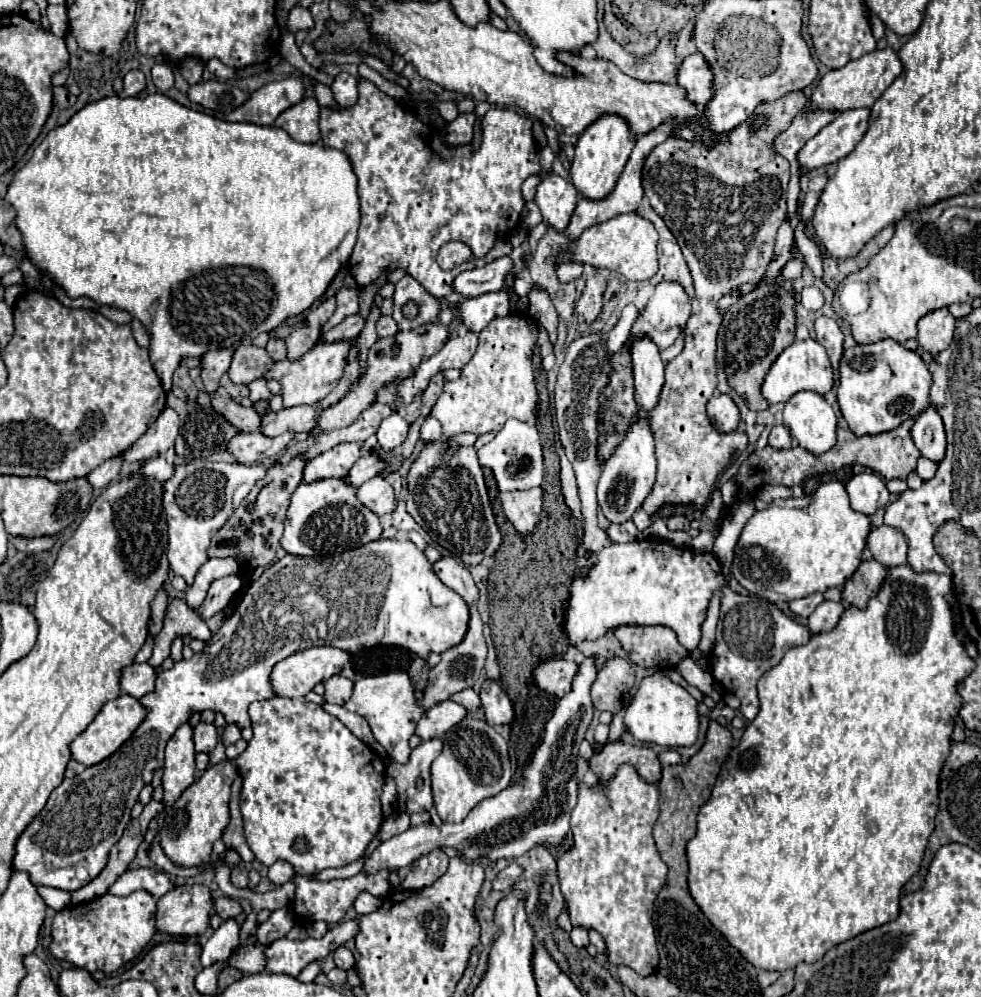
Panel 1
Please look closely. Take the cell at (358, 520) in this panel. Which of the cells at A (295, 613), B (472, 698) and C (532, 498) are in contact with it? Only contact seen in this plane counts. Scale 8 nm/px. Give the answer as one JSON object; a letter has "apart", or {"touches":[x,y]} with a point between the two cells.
{"A":{"touches":[333,555]},"B":"apart","C":"apart"}

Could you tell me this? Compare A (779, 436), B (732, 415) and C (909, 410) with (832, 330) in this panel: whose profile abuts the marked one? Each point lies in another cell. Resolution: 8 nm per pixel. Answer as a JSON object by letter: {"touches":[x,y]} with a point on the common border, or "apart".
{"A":"apart","B":"apart","C":{"touches":[838,365]}}

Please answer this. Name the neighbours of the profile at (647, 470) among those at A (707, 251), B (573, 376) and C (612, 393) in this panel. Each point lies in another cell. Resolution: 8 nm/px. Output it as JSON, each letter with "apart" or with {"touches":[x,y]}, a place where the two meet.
{"A":{"touches":[654,455]},"B":{"touches":[596,485]},"C":{"touches":[622,436]}}

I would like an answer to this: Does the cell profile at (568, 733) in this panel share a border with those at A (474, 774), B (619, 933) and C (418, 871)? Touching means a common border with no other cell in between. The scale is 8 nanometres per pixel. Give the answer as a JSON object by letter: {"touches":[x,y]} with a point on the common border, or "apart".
{"A":{"touches":[476,805]},"B":{"touches":[575,806]},"C":{"touches":[425,853]}}

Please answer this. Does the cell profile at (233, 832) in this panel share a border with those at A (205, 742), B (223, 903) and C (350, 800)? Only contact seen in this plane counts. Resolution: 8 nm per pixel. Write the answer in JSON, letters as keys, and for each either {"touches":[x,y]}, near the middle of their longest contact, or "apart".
{"A":"apart","B":"apart","C":{"touches":[242,820]}}

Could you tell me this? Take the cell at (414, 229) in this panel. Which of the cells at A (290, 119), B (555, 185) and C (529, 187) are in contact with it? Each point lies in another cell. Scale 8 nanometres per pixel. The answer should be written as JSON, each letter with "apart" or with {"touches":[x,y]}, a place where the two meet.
{"A":{"touches":[318,125]},"B":{"touches":[539,160]},"C":{"touches":[523,183]}}

